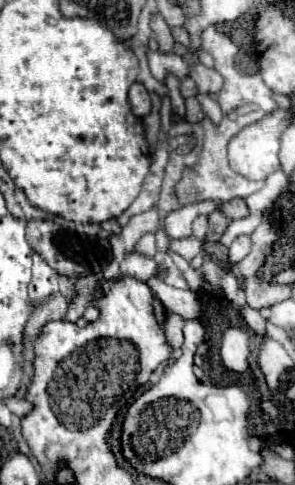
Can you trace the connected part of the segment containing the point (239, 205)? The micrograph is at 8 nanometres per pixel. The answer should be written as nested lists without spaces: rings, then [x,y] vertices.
[[[237,199],[237,203],[231,203],[231,205],[221,205],[219,209],[227,219],[243,219],[249,215],[249,209],[245,205],[243,199]]]

